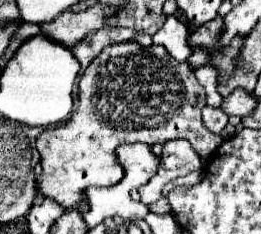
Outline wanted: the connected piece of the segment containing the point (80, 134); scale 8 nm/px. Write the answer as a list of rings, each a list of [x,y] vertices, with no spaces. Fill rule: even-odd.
[[[115,43],[103,49],[87,67],[79,83],[79,103],[73,117],[51,131],[43,131],[37,137],[37,151],[41,153],[43,175],[39,177],[37,189],[45,197],[55,199],[67,209],[85,209],[81,201],[83,189],[89,185],[115,185],[124,175],[124,170],[115,159],[115,149],[123,143],[165,143],[171,139],[187,139],[193,149],[201,157],[209,157],[215,149],[225,141],[221,135],[209,133],[205,123],[201,121],[201,113],[193,113],[193,79],[187,79],[187,65],[159,65],[159,58],[163,58],[165,48],[161,45],[153,46],[151,59],[139,43]]]

